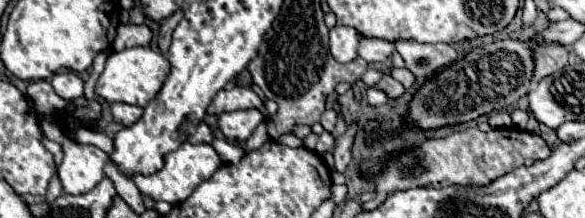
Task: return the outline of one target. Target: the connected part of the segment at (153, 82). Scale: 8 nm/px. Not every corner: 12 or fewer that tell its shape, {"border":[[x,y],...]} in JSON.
{"border":[[150,47],[112,51],[96,81],[108,103],[146,107],[168,61]]}

